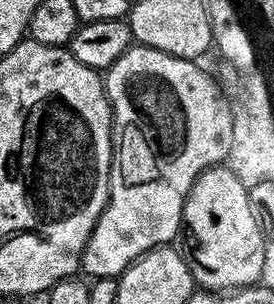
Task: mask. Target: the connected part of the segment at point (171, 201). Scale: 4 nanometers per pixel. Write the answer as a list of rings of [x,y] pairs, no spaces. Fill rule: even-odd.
[[[135,43],[130,49],[123,52],[121,57],[117,59],[117,63],[113,63],[105,71],[103,77],[103,87],[107,90],[107,101],[111,105],[111,182],[109,183],[109,195],[107,196],[107,205],[101,211],[101,215],[97,219],[97,223],[93,227],[93,231],[89,235],[89,243],[85,243],[85,251],[79,260],[82,272],[88,278],[97,277],[114,277],[116,279],[122,277],[123,273],[135,262],[139,257],[144,257],[149,251],[154,249],[162,249],[170,246],[175,236],[180,236],[183,229],[183,208],[185,207],[185,199],[189,195],[189,191],[193,187],[193,183],[200,177],[206,169],[213,169],[216,165],[226,162],[227,152],[231,145],[231,136],[233,135],[232,106],[223,98],[223,93],[219,90],[219,85],[199,66],[195,61],[186,61],[180,57],[173,55],[165,55],[165,51],[157,51],[153,47],[145,47],[144,45]]]

